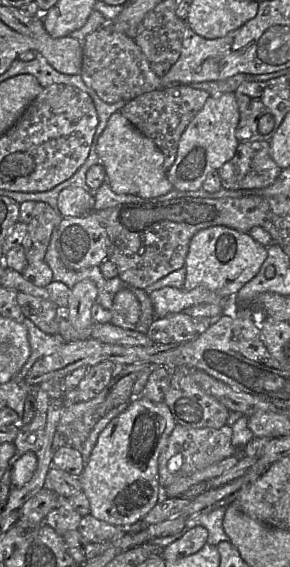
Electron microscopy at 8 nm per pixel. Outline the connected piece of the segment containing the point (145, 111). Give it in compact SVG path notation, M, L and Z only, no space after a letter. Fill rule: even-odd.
M176 84L144 93L128 101L120 112L161 150L164 155L163 166L168 170L175 161L182 133L209 96L207 91L193 88L189 84Z

